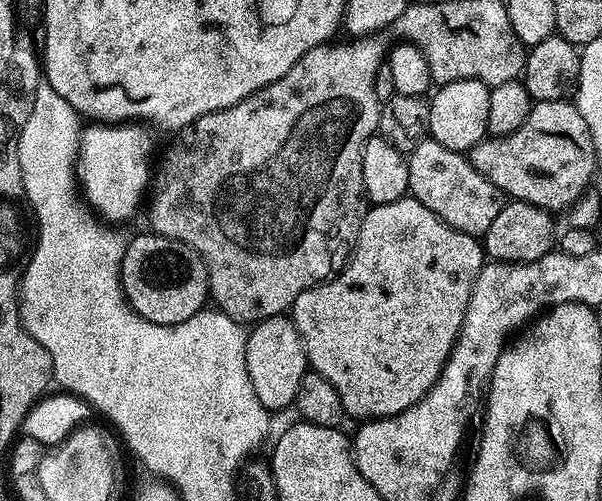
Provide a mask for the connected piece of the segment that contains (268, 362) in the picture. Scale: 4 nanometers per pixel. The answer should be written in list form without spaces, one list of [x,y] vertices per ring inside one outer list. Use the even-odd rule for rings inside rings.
[[[290,316],[270,317],[250,326],[245,347],[245,367],[249,367],[249,383],[253,383],[257,399],[261,399],[269,411],[290,410],[294,406],[297,387],[301,387],[301,379],[309,372],[309,366],[303,340]]]

